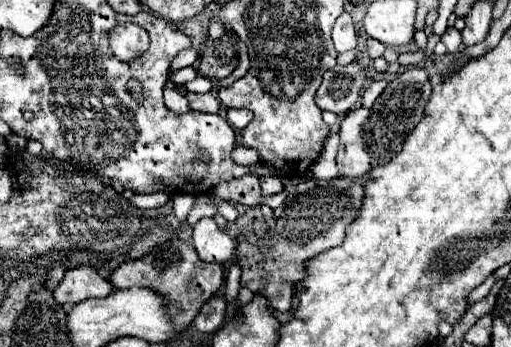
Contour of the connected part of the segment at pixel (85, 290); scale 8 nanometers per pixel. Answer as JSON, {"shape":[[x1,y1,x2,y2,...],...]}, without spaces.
{"shape":[[78,266,66,270,64,280,54,292,58,304,78,304,88,298,104,298,112,292,112,284,98,274,94,266]]}

